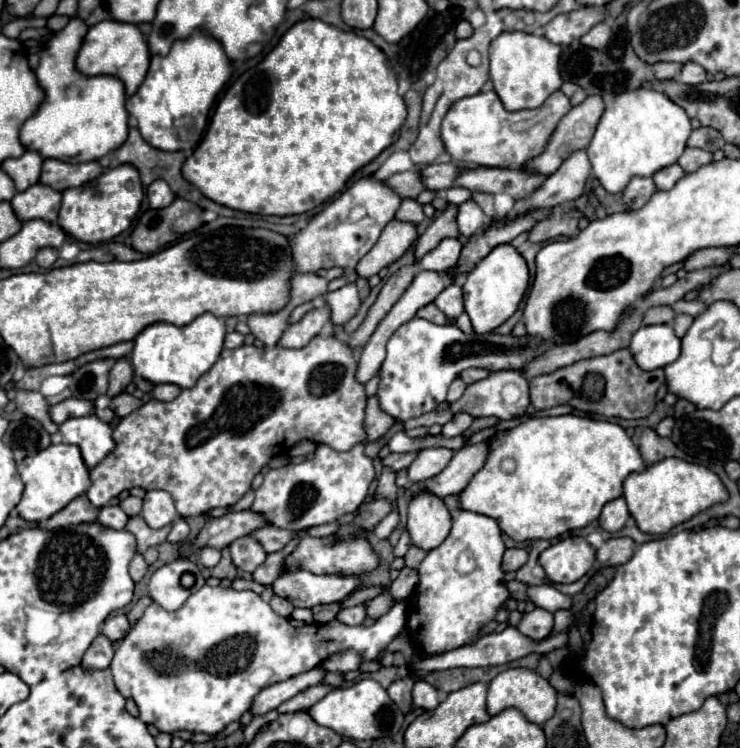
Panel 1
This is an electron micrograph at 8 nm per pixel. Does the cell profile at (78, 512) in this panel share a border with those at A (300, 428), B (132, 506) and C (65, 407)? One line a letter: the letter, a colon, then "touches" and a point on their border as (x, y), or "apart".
A: touches (91, 502)
B: apart
C: apart

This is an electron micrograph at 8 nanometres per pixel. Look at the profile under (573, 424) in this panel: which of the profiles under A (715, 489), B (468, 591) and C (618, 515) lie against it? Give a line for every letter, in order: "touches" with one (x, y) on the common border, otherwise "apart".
A: touches (628, 475)
B: touches (485, 515)
C: touches (604, 505)

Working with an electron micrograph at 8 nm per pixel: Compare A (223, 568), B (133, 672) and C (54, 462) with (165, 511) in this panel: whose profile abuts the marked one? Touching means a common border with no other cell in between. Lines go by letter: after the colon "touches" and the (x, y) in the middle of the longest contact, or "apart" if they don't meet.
A: apart
B: apart
C: apart

